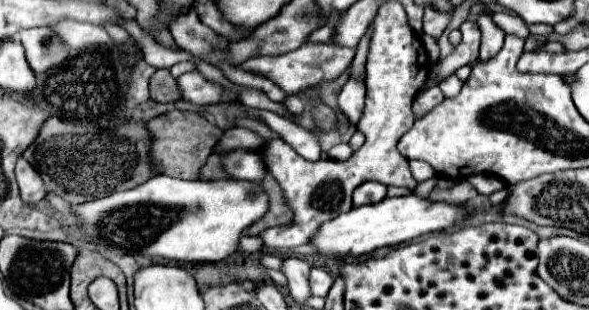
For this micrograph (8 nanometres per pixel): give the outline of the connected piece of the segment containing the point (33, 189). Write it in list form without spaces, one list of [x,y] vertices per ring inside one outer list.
[[[20,157],[16,163],[16,181],[20,187],[20,197],[28,205],[36,205],[46,197],[46,187],[42,177],[32,169],[32,165]]]

